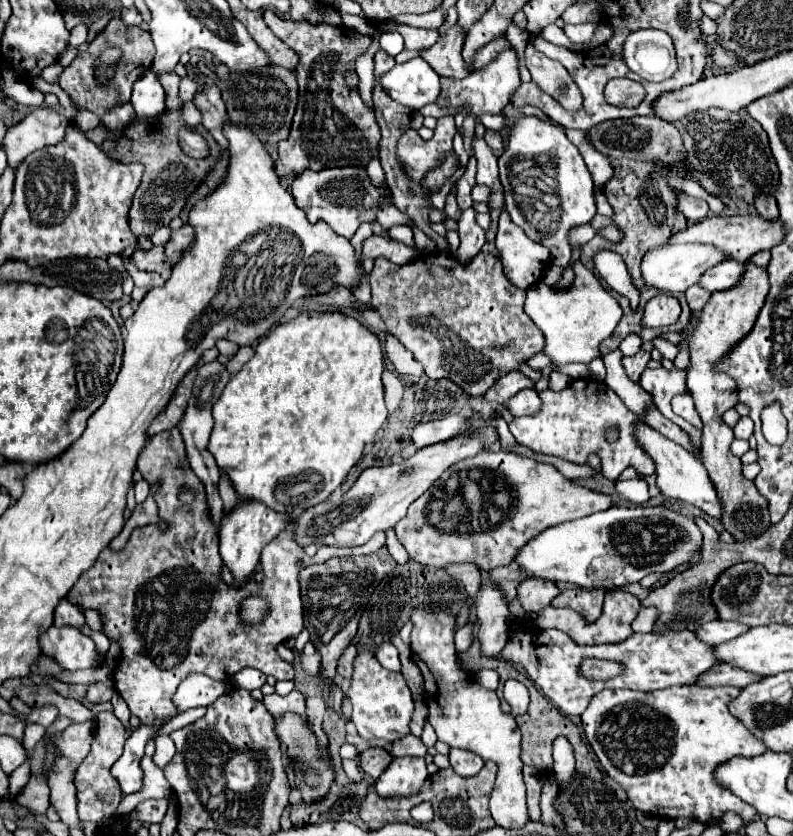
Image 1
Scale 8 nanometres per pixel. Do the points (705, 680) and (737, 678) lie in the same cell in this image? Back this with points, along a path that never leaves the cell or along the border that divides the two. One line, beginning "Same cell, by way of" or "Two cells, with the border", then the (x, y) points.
Same cell, by way of (721, 677)

